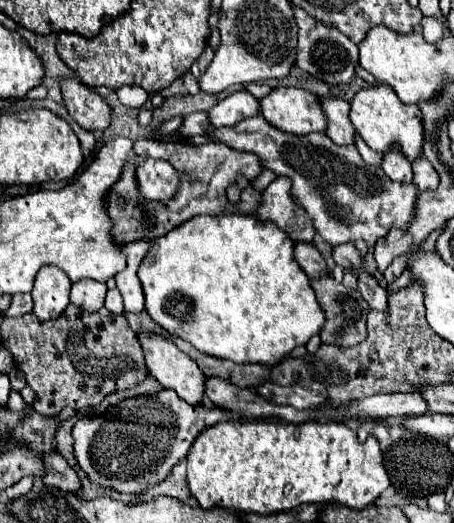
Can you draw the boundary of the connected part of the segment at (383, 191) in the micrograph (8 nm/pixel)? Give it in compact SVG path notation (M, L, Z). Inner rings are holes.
M257 115L257 117L243 119L233 127L225 127L225 129L209 127L207 135L213 141L223 141L233 149L255 153L261 159L263 167L275 171L277 175L291 177L293 199L313 217L313 225L315 225L317 233L331 245L341 245L341 243L357 241L357 239L365 239L369 245L373 245L379 237L385 237L391 227L401 227L401 229L407 227L407 221L413 215L413 203L417 197L417 187L413 183L411 185L391 183L385 177L381 167L373 167L363 161L363 157L359 155L355 145L339 147L325 133L309 133L303 137L291 135L291 133L285 133L285 131L273 127L271 123L267 123L263 119L263 115Z

